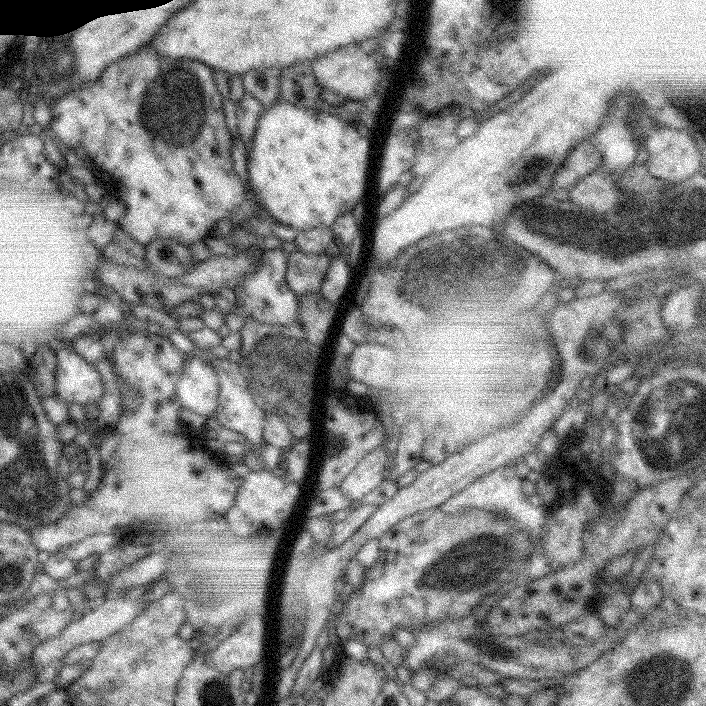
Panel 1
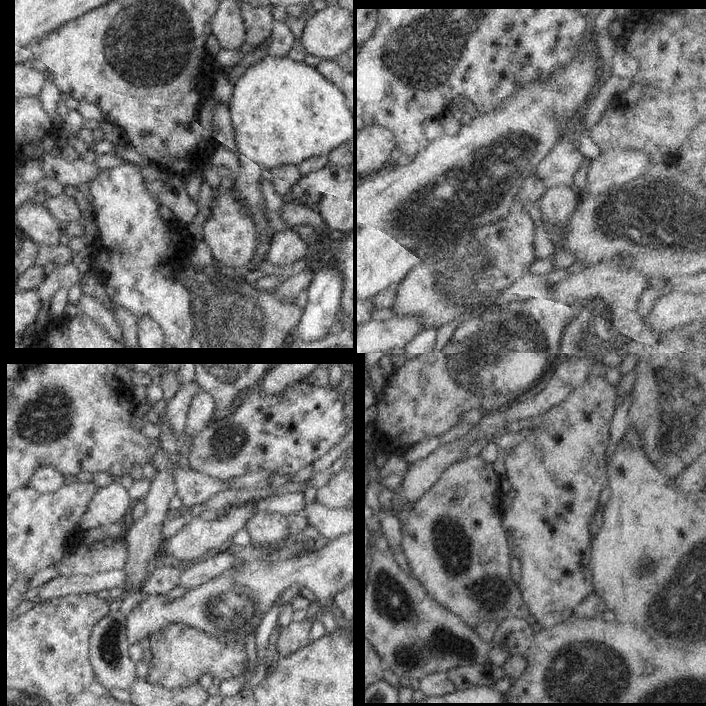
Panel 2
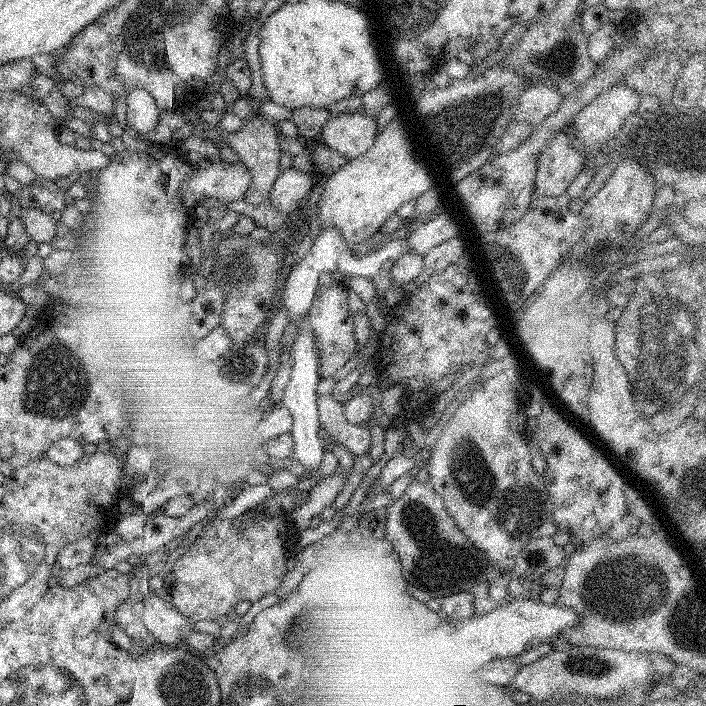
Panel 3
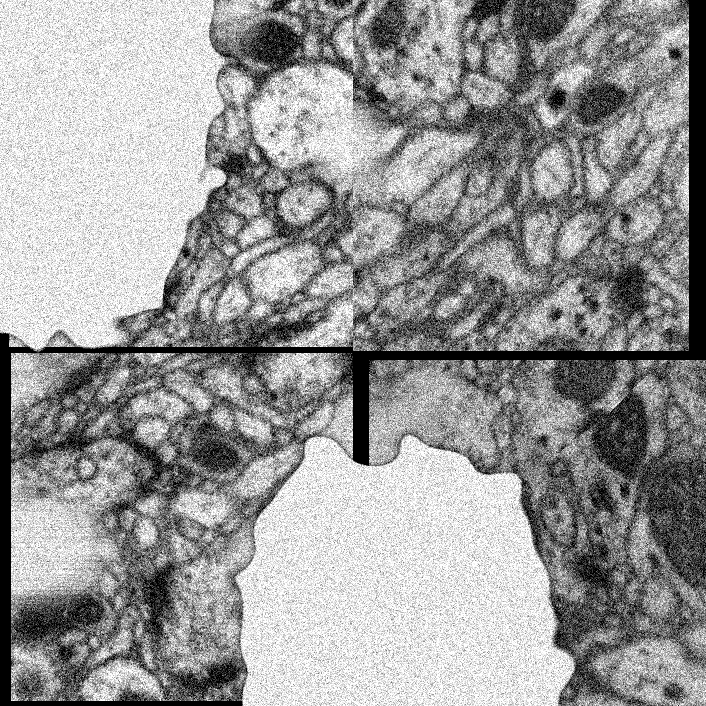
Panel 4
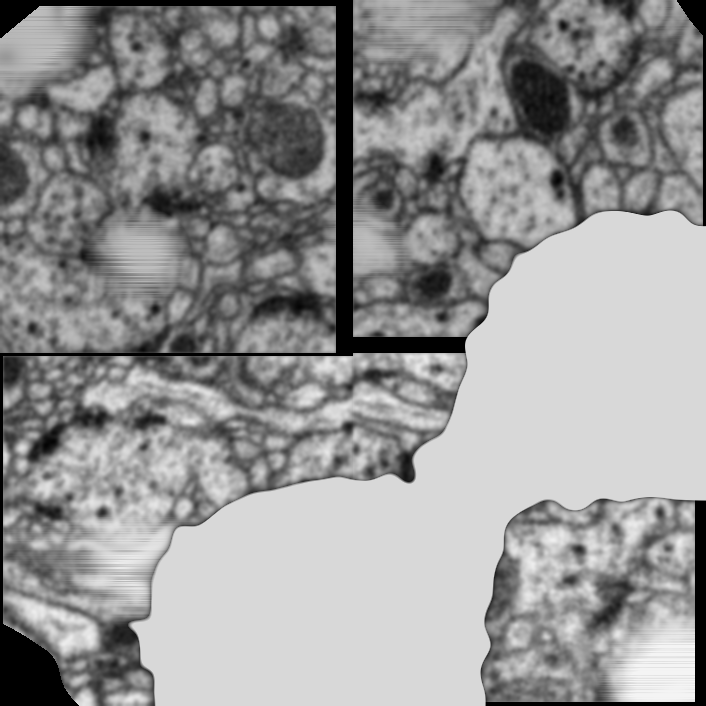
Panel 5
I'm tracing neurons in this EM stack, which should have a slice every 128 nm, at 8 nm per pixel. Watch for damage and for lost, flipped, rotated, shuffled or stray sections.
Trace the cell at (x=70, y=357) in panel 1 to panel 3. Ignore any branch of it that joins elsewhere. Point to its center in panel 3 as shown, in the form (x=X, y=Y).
(x=4, y=312)

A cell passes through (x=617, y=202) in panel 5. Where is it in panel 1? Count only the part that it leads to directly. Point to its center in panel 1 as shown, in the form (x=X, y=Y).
(x=346, y=74)

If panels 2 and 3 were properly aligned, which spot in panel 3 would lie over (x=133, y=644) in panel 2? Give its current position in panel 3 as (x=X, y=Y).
(x=157, y=573)

